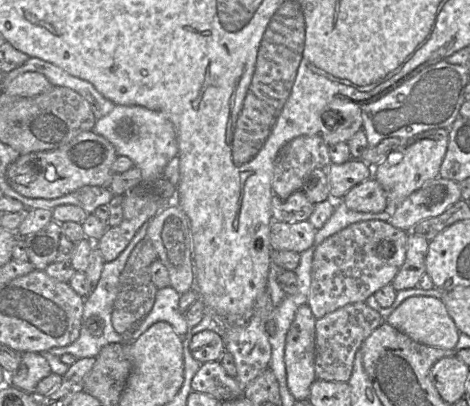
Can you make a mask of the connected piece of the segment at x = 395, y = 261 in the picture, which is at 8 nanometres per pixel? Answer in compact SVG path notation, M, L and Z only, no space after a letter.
M367 220L351 224L321 242L313 254L307 299L314 317L319 319L347 304L365 302L378 289L391 284L404 262L407 237L408 232L392 226L388 221Z

